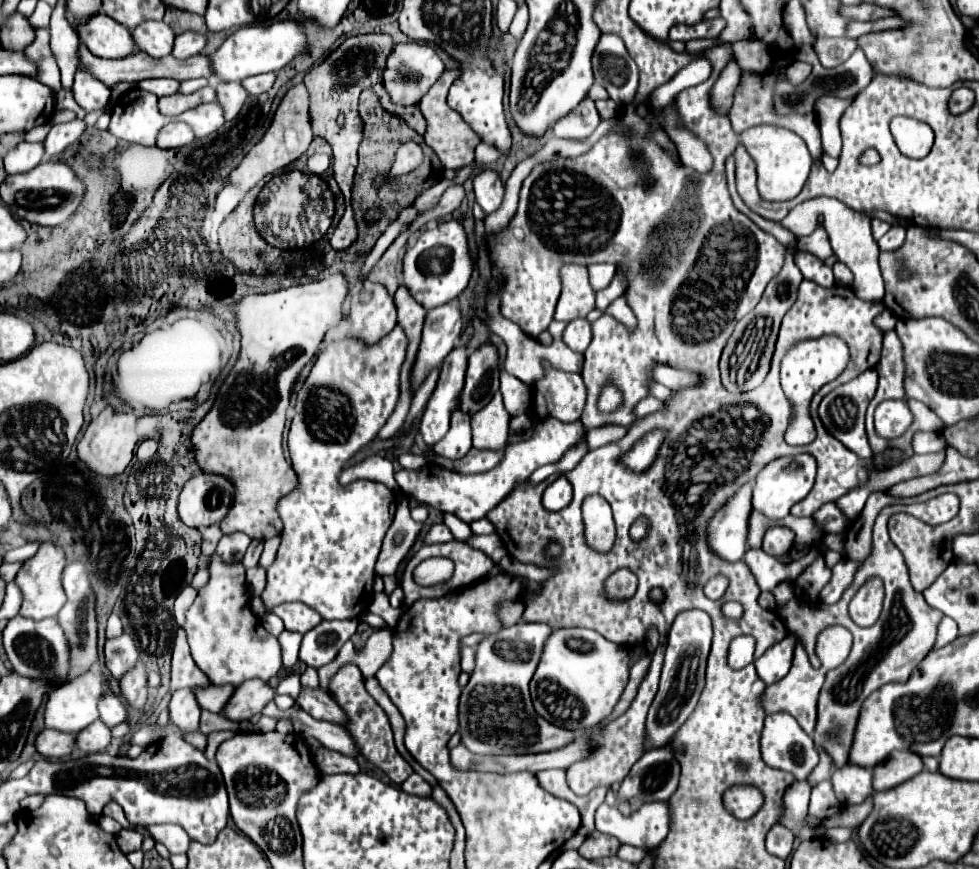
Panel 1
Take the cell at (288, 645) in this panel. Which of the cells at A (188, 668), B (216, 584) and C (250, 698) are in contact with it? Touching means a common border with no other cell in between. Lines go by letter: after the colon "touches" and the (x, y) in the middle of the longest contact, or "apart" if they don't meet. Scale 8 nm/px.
A: apart
B: touches (280, 650)
C: apart

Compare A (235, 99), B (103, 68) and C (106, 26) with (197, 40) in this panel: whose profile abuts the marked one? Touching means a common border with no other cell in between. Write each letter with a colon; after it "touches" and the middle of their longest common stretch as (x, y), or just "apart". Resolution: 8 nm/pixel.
A: apart
B: touches (185, 57)
C: apart

